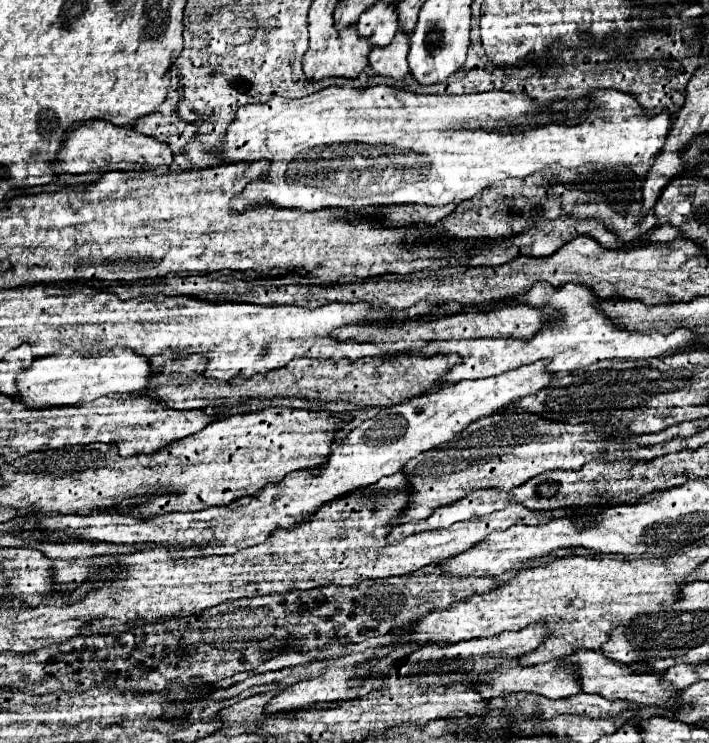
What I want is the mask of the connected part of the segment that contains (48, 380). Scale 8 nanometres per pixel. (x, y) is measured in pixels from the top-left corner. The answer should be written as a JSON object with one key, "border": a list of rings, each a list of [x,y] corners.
{"border":[[[65,347],[59,355],[39,357],[17,377],[17,401],[25,407],[65,407],[77,405],[85,401],[95,401],[103,395],[125,395],[125,393],[141,393],[149,385],[149,361],[133,351],[115,349],[109,353],[95,355],[75,355],[69,347]]]}

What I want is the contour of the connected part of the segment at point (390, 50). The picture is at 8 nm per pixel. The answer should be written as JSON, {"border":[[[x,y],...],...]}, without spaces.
{"border":[[[397,31],[395,39],[387,47],[371,49],[369,63],[375,73],[401,81],[409,73],[407,53],[409,53],[409,35],[403,35],[403,31]]]}

